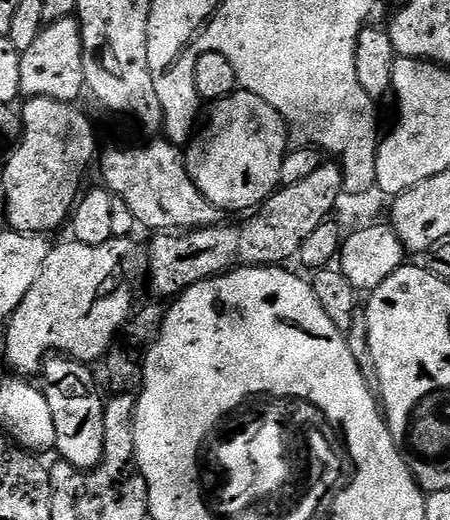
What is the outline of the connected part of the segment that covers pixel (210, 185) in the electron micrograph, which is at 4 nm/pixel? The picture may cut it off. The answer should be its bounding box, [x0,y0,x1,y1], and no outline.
[195,89,287,213]

